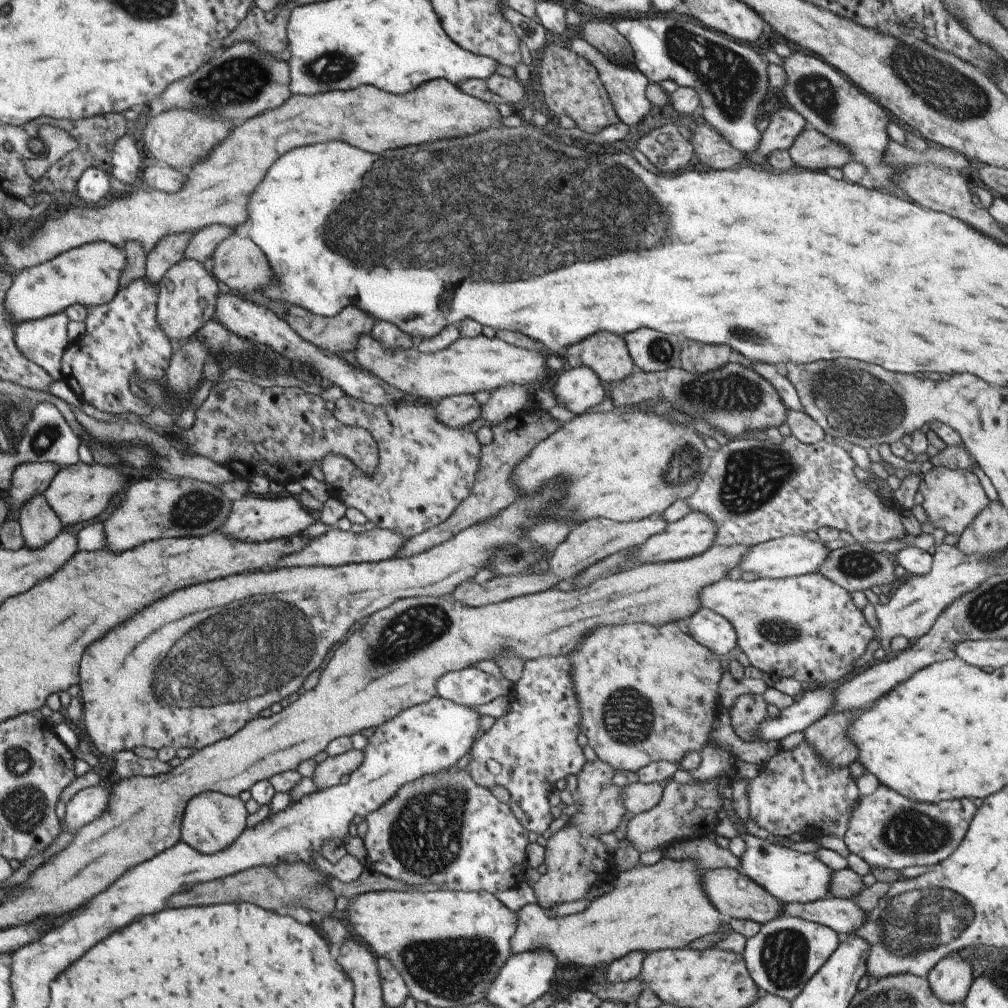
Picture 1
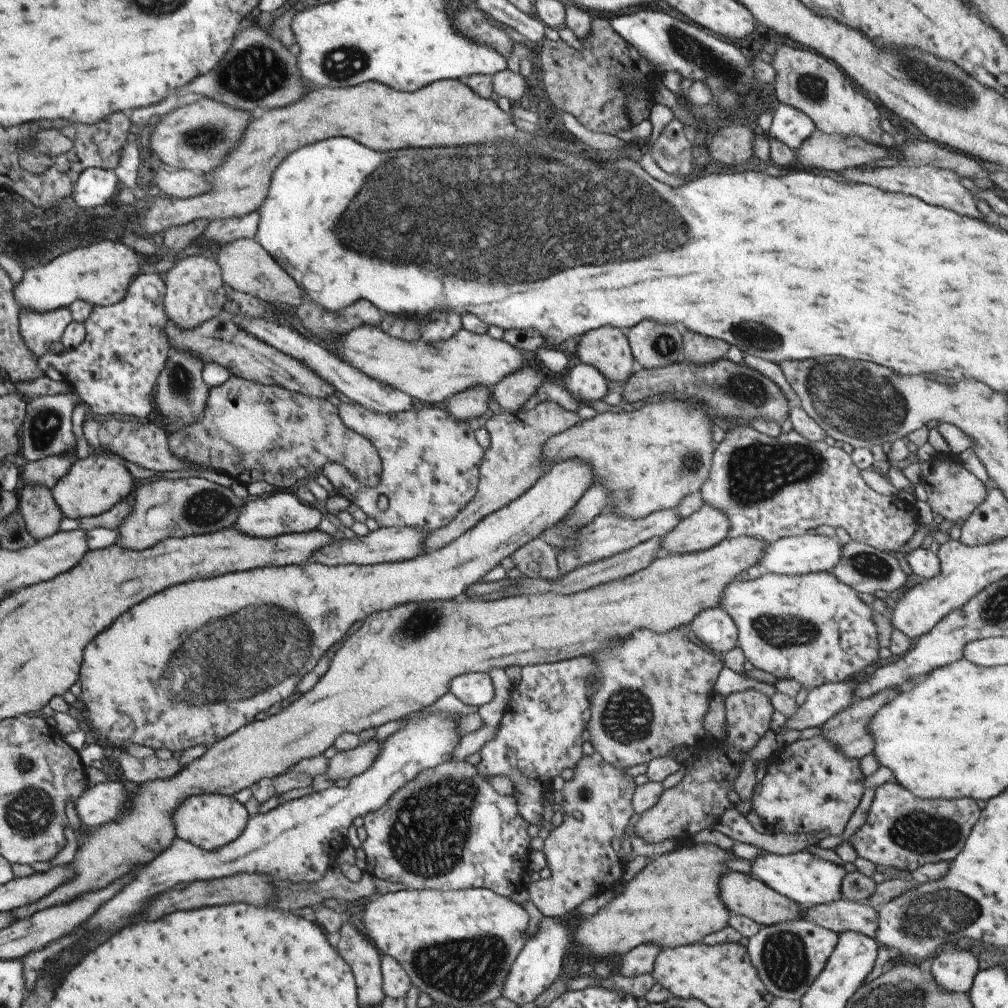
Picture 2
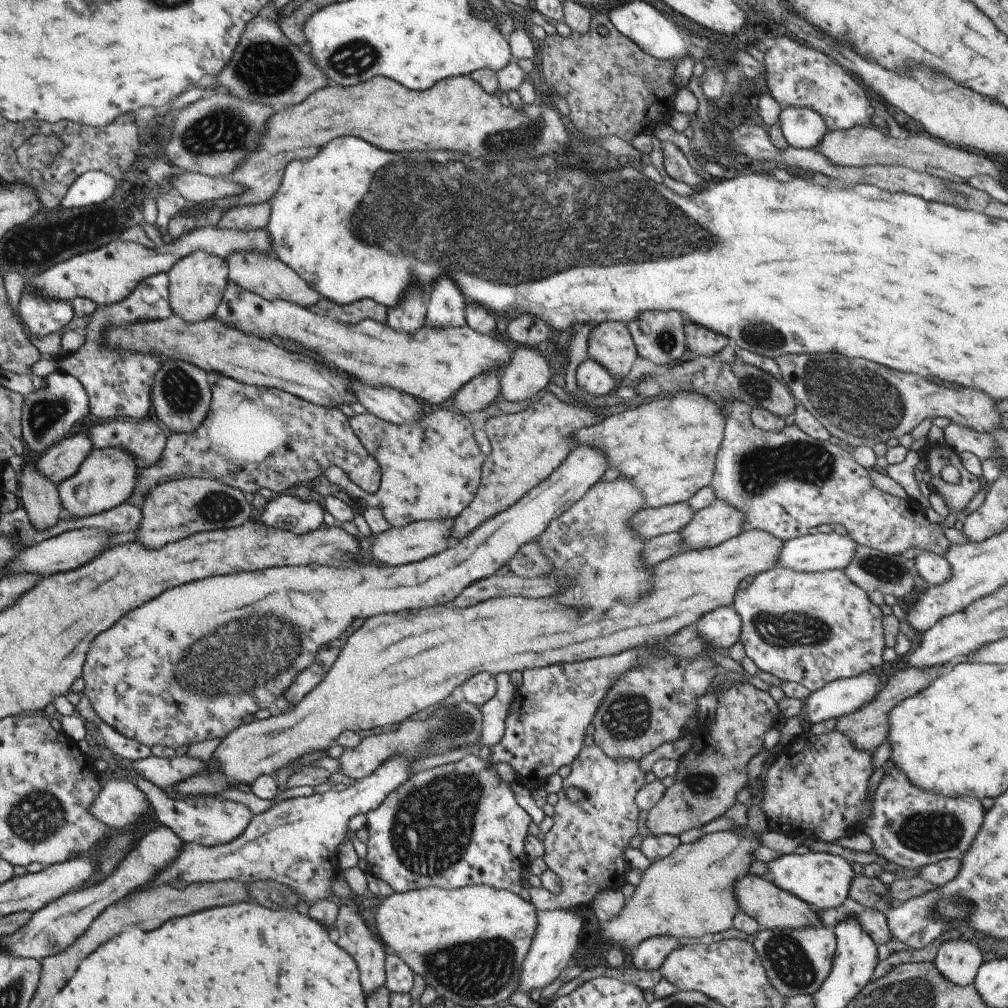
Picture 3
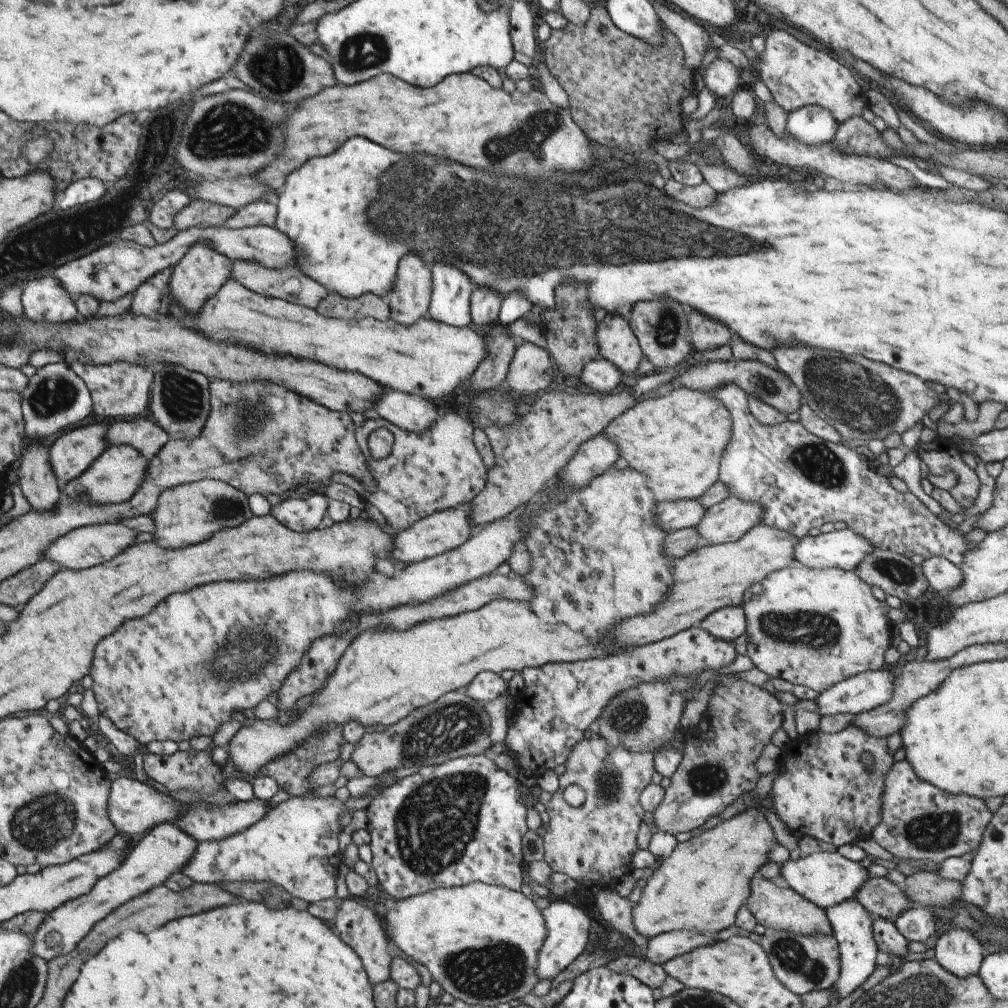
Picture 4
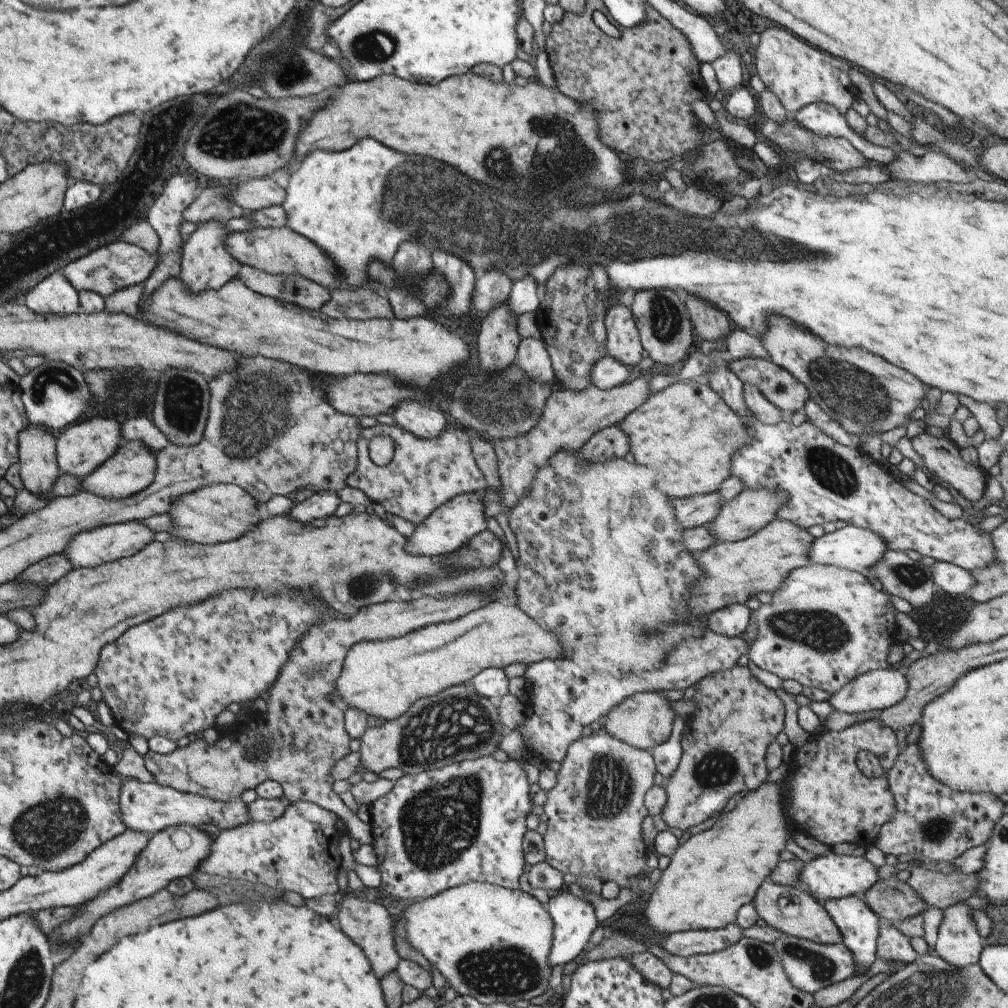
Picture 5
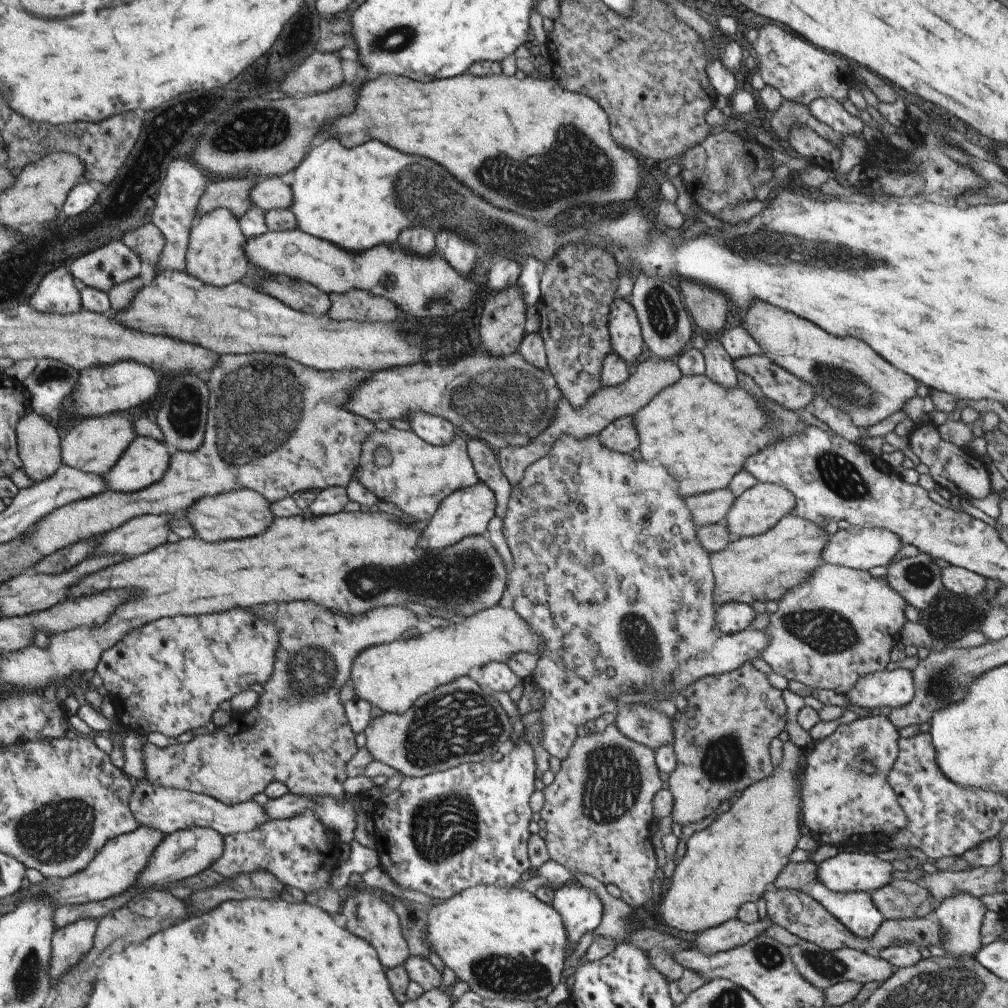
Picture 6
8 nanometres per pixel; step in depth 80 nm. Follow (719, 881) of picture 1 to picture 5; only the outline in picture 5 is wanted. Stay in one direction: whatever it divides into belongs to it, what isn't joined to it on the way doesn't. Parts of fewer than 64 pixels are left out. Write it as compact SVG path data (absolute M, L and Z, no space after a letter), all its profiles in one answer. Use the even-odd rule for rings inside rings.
M763 881L755 893L754 900L758 918L763 919L769 927L772 926L785 935L793 935L820 945L842 942L841 933L827 914L823 904L811 895L798 890L797 886L778 885Z

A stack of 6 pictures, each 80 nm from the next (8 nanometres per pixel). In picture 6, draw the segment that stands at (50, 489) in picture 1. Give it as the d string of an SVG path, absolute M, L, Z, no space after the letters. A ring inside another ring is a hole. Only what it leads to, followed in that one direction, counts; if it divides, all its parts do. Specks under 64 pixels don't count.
M135 437L116 463L101 475L109 491L130 493L147 488L167 470L171 448L151 437Z

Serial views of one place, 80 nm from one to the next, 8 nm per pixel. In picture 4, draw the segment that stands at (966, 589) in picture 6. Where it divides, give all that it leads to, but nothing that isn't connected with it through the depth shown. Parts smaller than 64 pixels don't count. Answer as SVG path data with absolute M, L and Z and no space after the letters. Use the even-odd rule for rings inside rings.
M929 557L924 559L919 566L927 579L928 586L939 594L951 591L962 581L960 568L943 557Z

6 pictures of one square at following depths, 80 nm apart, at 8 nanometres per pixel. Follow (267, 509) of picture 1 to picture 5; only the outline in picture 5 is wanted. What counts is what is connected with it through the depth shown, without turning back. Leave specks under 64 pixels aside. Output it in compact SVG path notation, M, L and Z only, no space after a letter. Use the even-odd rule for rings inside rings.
M314 490L312 496L301 503L292 504L287 515L300 523L310 525L310 520L325 518L333 515L335 508L339 506L340 500L336 491L319 491Z

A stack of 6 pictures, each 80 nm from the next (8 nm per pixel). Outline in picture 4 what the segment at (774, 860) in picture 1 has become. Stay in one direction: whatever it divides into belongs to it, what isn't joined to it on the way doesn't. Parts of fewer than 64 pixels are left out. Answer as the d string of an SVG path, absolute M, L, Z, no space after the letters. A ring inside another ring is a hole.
M837 851L814 852L800 856L794 862L785 861L781 864L781 876L797 894L823 910L854 898L860 886L868 879L866 868L861 867L857 861L842 857Z

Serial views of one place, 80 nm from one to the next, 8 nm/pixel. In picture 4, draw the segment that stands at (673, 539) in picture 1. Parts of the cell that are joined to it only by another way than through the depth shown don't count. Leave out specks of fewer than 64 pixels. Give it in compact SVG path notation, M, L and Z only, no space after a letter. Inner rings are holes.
M729 496L716 505L710 506L705 511L703 518L694 526L700 534L703 544L719 544L736 541L751 527L760 524L763 511L759 503L741 500L736 496Z

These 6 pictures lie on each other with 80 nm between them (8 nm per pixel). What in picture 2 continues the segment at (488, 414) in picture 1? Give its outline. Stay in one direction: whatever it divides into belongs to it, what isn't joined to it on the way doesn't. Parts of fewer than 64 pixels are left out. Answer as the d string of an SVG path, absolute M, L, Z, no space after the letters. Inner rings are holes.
M523 365L518 371L510 372L498 380L492 390L492 396L496 402L505 410L503 413L513 413L544 381L537 369Z

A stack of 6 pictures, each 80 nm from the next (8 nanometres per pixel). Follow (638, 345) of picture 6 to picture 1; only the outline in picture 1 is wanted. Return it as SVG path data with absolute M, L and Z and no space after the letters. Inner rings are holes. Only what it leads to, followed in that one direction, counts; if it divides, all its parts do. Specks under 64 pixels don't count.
M594 332L568 346L564 352L566 368L590 368L601 382L622 381L633 370L633 361L622 335Z

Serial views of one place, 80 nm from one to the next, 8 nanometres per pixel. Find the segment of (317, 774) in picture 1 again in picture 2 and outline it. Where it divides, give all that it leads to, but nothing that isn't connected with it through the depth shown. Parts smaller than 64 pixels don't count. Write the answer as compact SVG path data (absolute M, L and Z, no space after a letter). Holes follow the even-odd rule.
M368 739L360 742L355 748L348 751L337 751L328 760L327 773L329 778L353 778L359 776L372 765L374 758L379 754L382 742L377 739Z

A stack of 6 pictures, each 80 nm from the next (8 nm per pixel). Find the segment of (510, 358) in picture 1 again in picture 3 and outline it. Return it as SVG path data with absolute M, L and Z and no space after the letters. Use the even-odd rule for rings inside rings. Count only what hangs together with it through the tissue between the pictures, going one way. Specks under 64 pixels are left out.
M229 282L225 285L221 300L215 307L211 318L220 321L225 327L235 328L244 335L251 335L259 340L263 339L281 348L284 343L299 346L303 351L319 355L327 363L331 363L335 368L340 368L347 375L353 376L366 385L400 390L418 399L426 406L450 400L454 393L480 372L490 371L490 368L493 367L502 370L508 363L513 348L507 341L479 334L466 324L461 328L431 328L425 324L413 334L395 332L387 324L379 324L371 319L363 319L355 324L345 324L331 317L316 315L306 307L281 299L265 300Z

